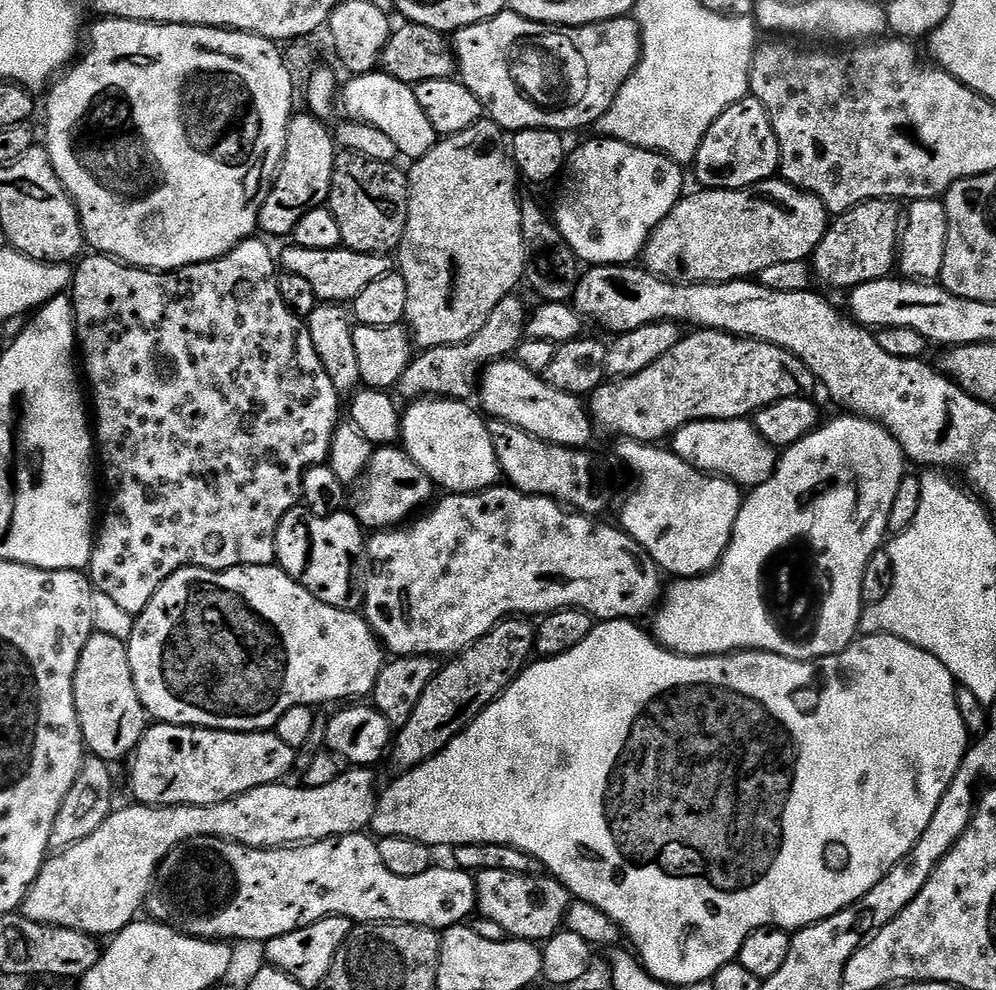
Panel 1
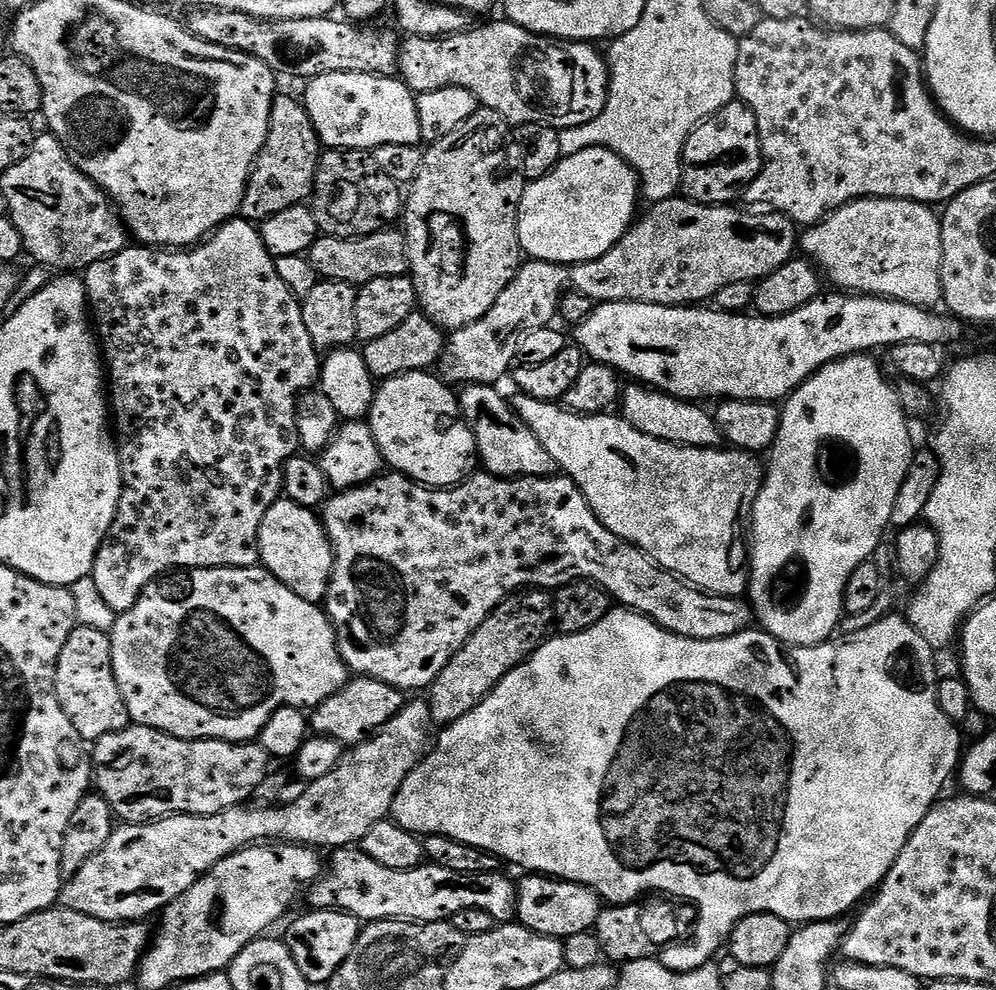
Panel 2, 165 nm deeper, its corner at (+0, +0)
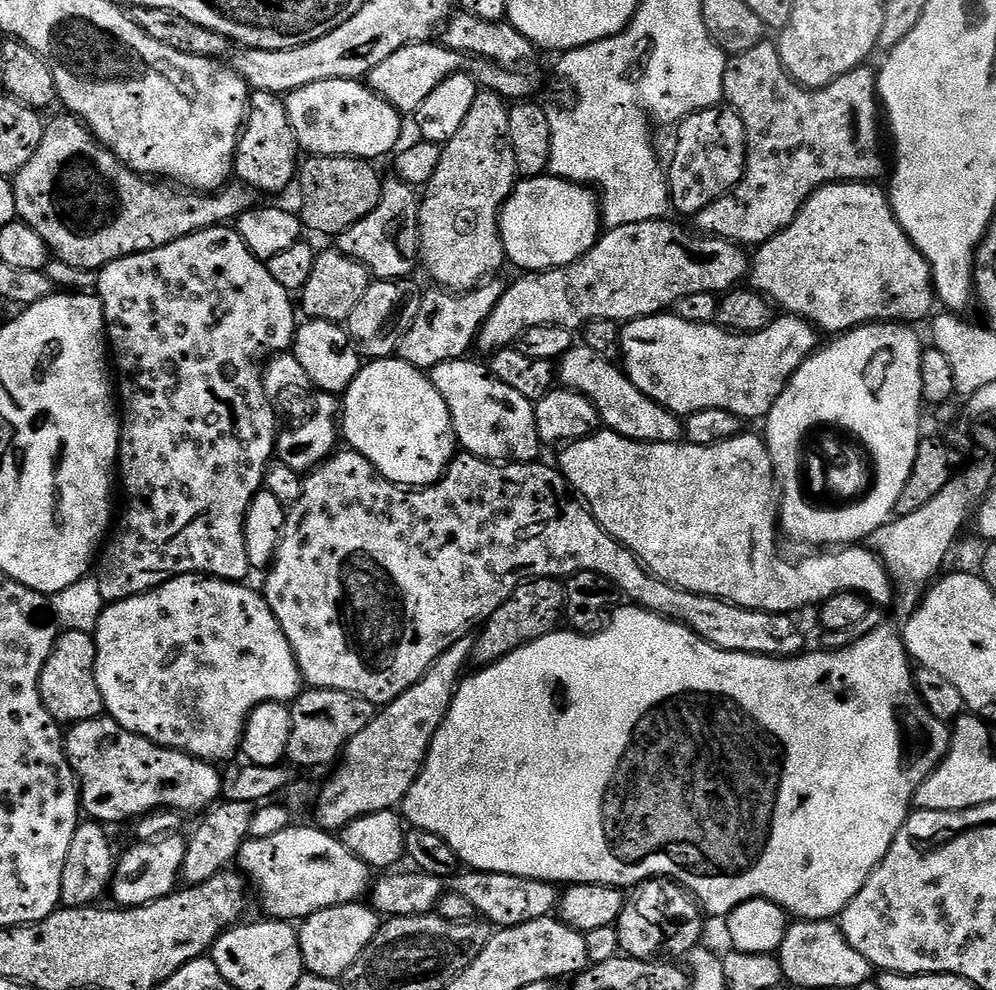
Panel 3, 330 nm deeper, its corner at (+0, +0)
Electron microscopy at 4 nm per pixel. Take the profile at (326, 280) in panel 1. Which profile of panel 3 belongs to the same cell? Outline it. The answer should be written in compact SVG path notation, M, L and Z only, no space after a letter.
M399 178L391 179L383 181L378 206L334 240L339 252L366 265L376 280L402 280L411 277L411 272L418 268L421 197L413 185Z

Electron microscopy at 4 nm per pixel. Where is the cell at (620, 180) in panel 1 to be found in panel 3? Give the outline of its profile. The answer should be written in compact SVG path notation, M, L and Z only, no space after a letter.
M545 174L533 180L520 180L512 195L500 209L500 237L504 243L504 254L525 273L547 272L549 268L561 268L573 264L596 245L602 235L600 201L591 187L574 184L570 180L559 180Z

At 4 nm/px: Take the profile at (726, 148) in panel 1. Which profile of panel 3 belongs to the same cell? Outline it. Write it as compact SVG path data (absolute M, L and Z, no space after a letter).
M727 106L704 108L701 112L685 116L683 120L679 121L676 130L676 149L672 152L672 165L667 165L666 168L668 199L675 211L677 208L682 215L692 218L706 206L710 206L710 202L731 192L732 187L742 178L748 161L746 130L742 126L740 115Z

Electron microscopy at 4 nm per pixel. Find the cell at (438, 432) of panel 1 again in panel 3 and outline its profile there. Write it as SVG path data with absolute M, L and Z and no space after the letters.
M385 358L365 363L359 374L342 394L342 411L338 417L342 440L351 451L362 454L376 467L377 473L390 483L409 490L435 484L457 455L456 431L446 406L446 398L438 394L431 379L421 369L399 358Z

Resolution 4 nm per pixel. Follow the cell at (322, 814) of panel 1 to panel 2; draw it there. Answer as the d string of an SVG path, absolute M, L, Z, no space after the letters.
M421 698L413 702L405 703L403 710L394 718L390 718L390 722L386 722L386 726L382 726L379 732L376 732L362 744L357 744L351 750L345 751L340 758L340 764L334 770L330 770L330 774L326 774L326 778L318 778L311 781L306 790L306 794L302 794L302 799L298 802L290 802L289 804L280 804L279 806L255 806L256 808L248 808L252 806L237 806L234 808L223 808L218 814L213 816L166 816L162 820L152 820L148 824L125 824L121 823L119 827L113 831L112 837L106 842L106 846L102 850L98 850L98 854L94 854L94 858L90 858L82 866L82 870L78 870L78 874L67 877L63 881L60 889L59 903L63 907L70 910L78 910L78 914L86 914L90 918L98 918L105 920L111 924L122 924L125 922L140 922L144 916L155 917L164 911L164 907L170 902L174 902L182 894L186 894L186 890L190 890L190 886L194 886L194 882L198 882L202 877L212 869L218 862L222 862L222 858L226 858L230 854L234 854L238 850L247 848L254 844L262 844L265 842L279 842L281 844L303 844L305 848L313 850L335 850L338 848L347 848L349 846L359 845L362 838L366 838L367 832L373 828L378 822L389 819L392 807L394 806L394 798L398 794L398 790L402 786L402 782L406 782L406 778L411 774L420 761L424 759L430 748L430 736L428 740L428 732L424 727L429 727L432 719L432 712L428 708L427 699Z

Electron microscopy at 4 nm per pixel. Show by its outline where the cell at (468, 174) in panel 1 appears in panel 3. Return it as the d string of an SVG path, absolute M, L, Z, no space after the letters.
M487 90L477 91L475 100L470 106L470 113L466 116L466 121L463 122L462 129L454 138L448 140L448 143L443 145L440 150L440 157L438 158L438 170L434 170L434 174L430 178L430 182L423 189L422 199L420 202L420 254L419 259L422 261L422 268L432 275L431 283L439 286L447 291L454 293L470 292L474 288L479 288L485 278L492 278L497 275L503 264L506 264L506 257L504 254L504 243L500 237L500 209L507 202L508 197L512 195L513 188L518 183L516 174L516 163L514 162L514 146L510 146L509 138L509 114L508 106L504 98L497 95L496 92L489 92Z

